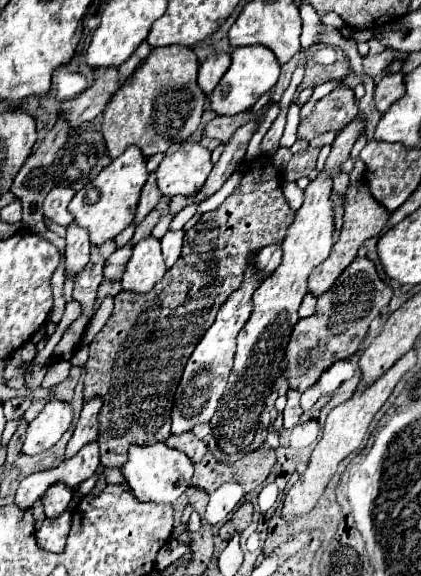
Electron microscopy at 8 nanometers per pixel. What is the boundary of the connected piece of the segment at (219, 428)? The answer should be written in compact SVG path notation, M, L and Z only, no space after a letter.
M357 120L345 126L335 142L327 160L327 174L319 174L305 190L305 202L295 214L293 224L287 230L283 240L283 262L279 268L255 290L253 294L253 314L247 326L239 332L235 364L229 376L227 390L217 406L215 416L211 418L211 432L223 454L243 452L255 438L255 430L261 426L261 412L265 410L265 400L273 390L275 380L283 372L285 348L291 336L293 326L299 322L299 306L303 296L309 292L307 278L315 266L319 266L331 252L333 246L333 208L331 208L331 174L341 168L347 160L351 146L355 144L359 132L363 132L365 120Z

